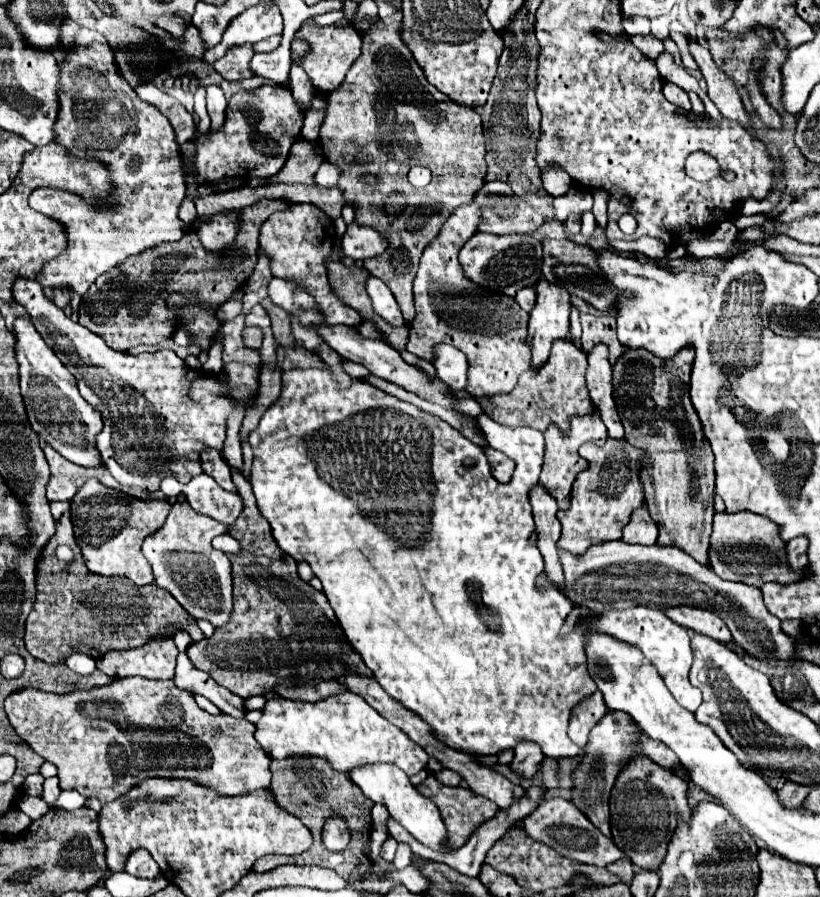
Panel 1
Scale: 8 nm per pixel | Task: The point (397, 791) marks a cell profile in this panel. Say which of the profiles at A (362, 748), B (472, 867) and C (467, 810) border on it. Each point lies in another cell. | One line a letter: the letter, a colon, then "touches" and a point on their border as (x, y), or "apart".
A: touches (379, 762)
B: touches (417, 839)
C: touches (440, 815)

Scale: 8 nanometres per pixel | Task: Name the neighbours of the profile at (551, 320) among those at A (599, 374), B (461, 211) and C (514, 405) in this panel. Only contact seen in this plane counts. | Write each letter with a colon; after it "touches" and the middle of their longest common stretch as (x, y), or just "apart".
A: apart
B: touches (528, 340)
C: touches (549, 353)

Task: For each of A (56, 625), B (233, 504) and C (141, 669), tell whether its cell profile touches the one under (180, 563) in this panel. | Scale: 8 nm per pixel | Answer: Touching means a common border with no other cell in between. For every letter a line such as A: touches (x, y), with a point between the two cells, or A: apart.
A: touches (176, 599)
B: touches (205, 514)
C: apart

